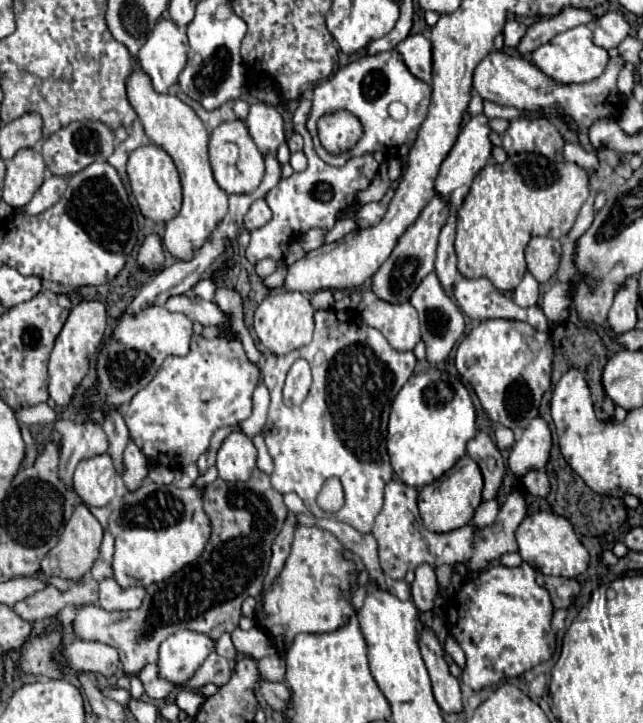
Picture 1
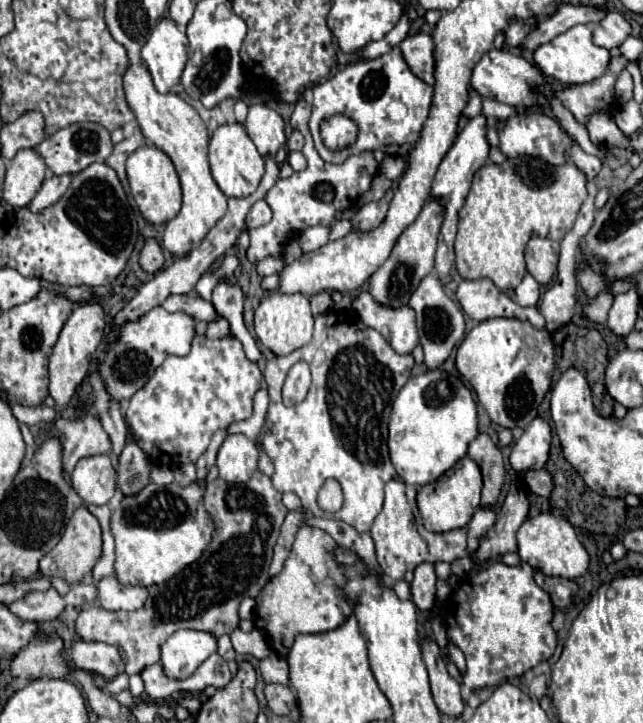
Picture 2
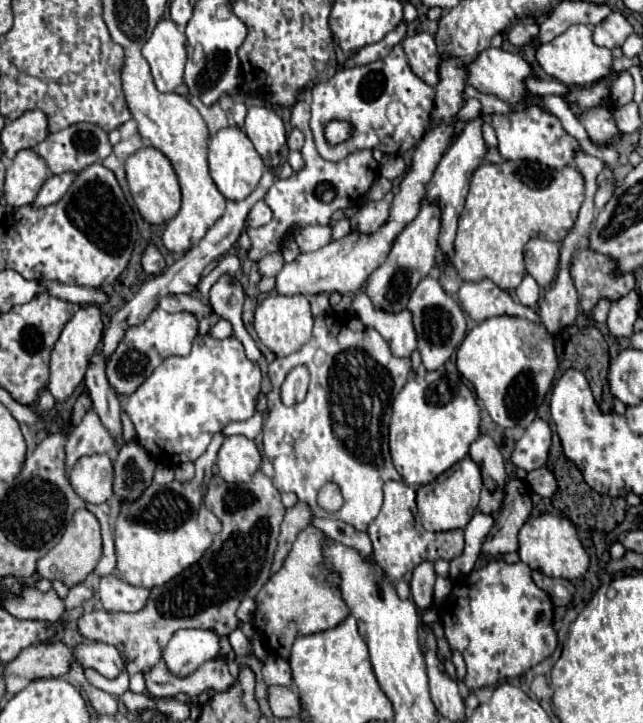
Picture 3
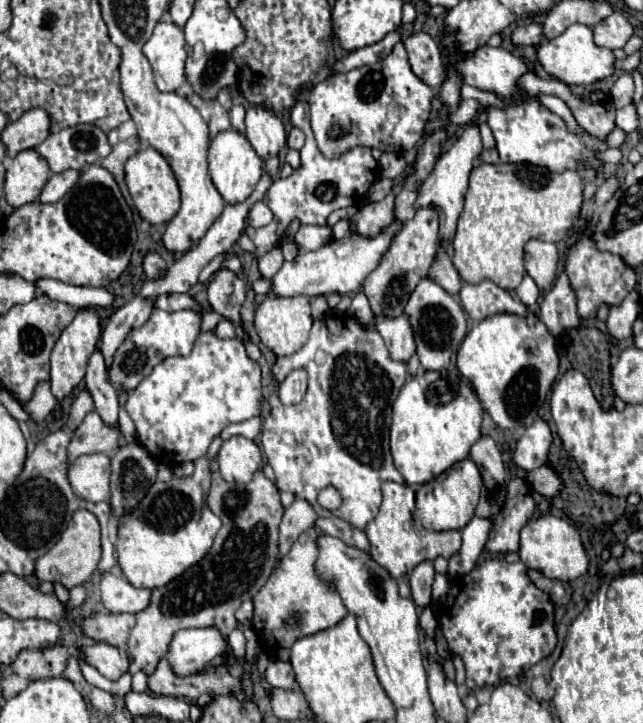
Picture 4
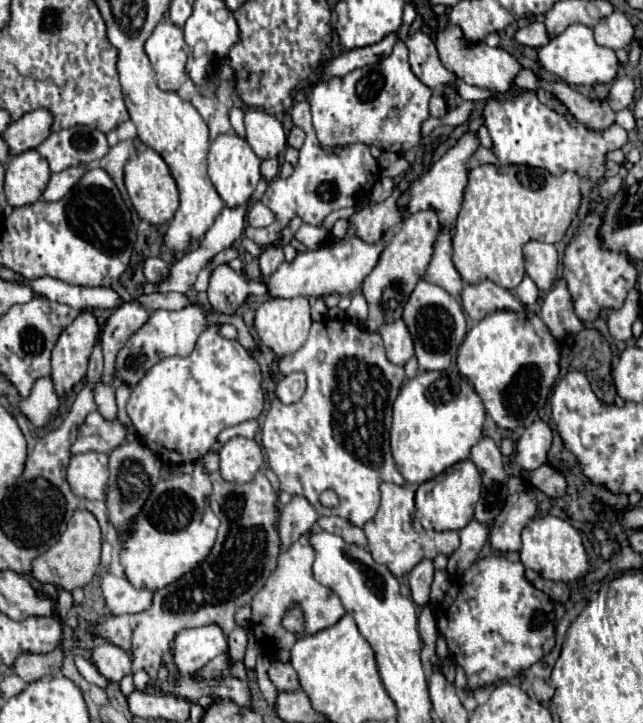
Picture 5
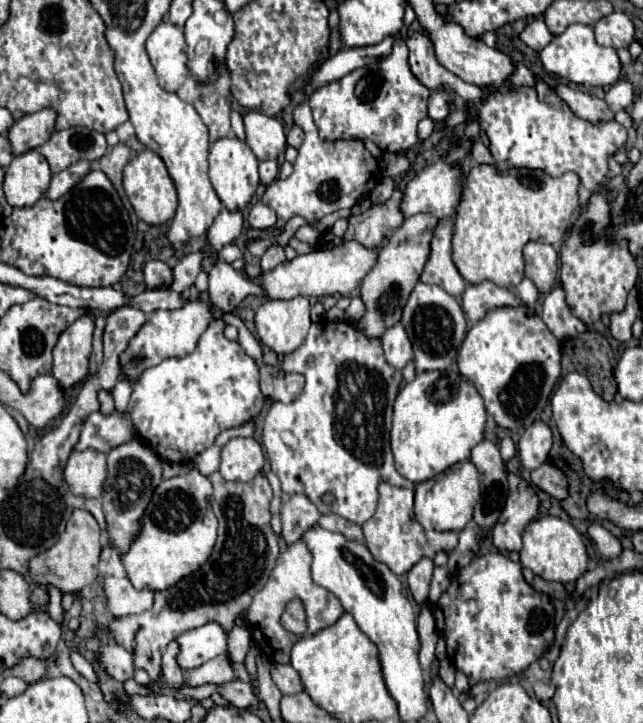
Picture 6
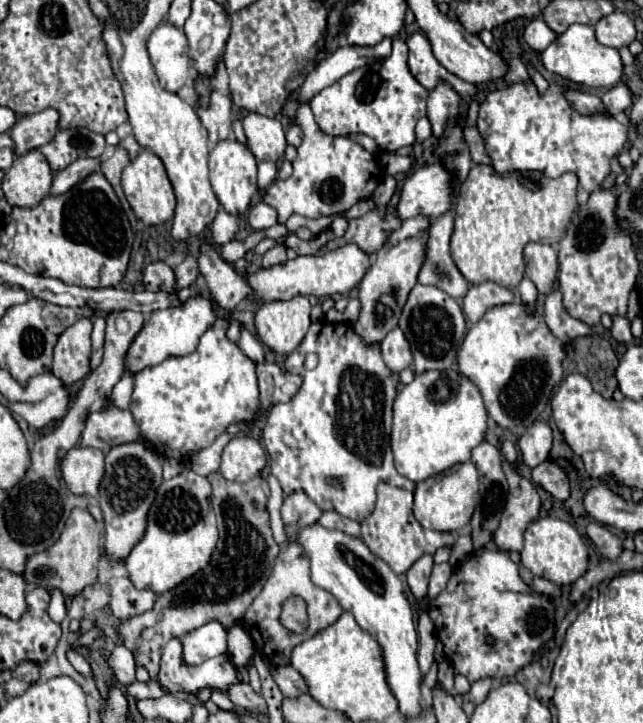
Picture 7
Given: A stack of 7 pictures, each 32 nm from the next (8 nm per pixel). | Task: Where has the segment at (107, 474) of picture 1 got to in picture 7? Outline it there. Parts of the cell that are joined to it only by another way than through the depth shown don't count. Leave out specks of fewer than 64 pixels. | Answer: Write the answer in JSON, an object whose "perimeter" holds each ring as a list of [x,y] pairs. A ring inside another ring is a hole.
{"perimeter":[[[74,446],[66,452],[60,468],[70,492],[96,496],[104,476],[104,454],[98,448]]]}

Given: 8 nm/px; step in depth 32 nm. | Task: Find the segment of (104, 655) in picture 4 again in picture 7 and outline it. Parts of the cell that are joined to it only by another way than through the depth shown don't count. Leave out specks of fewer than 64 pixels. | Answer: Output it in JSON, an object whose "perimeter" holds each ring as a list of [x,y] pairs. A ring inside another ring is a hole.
{"perimeter":[[[114,646],[114,650],[106,654],[106,662],[114,670],[114,678],[120,684],[128,686],[136,682],[136,662],[132,652],[126,646]]]}

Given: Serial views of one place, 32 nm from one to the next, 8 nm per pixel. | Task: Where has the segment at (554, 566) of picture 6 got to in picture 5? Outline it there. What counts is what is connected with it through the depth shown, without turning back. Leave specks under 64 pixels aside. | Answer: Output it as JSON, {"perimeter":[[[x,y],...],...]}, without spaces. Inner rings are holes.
{"perimeter":[[[556,516],[534,518],[522,530],[520,560],[526,568],[538,572],[542,578],[556,580],[556,582],[572,582],[582,578],[588,572],[588,556],[586,556],[580,532],[570,522]]]}

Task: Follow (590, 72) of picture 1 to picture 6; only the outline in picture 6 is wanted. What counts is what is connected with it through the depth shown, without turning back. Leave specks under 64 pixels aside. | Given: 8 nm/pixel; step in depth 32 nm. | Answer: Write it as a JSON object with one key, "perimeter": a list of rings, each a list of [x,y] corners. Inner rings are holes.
{"perimeter":[[[570,24],[564,34],[558,34],[544,50],[540,50],[540,60],[548,72],[582,86],[612,86],[622,72],[616,50],[600,46],[594,40],[592,26],[586,24]]]}

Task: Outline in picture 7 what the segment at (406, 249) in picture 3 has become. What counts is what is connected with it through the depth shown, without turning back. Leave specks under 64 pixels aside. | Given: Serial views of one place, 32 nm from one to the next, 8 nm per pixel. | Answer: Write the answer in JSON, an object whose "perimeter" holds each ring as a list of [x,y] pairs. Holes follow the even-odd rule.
{"perimeter":[[[416,216],[410,220],[404,220],[402,226],[398,230],[394,230],[390,234],[388,242],[376,252],[374,264],[364,274],[364,278],[358,286],[360,316],[352,324],[352,328],[366,344],[380,344],[380,340],[384,340],[384,336],[392,328],[398,326],[406,298],[416,284],[418,272],[420,272],[422,262],[424,262],[428,226],[430,226],[430,218],[426,218],[426,216]]]}

